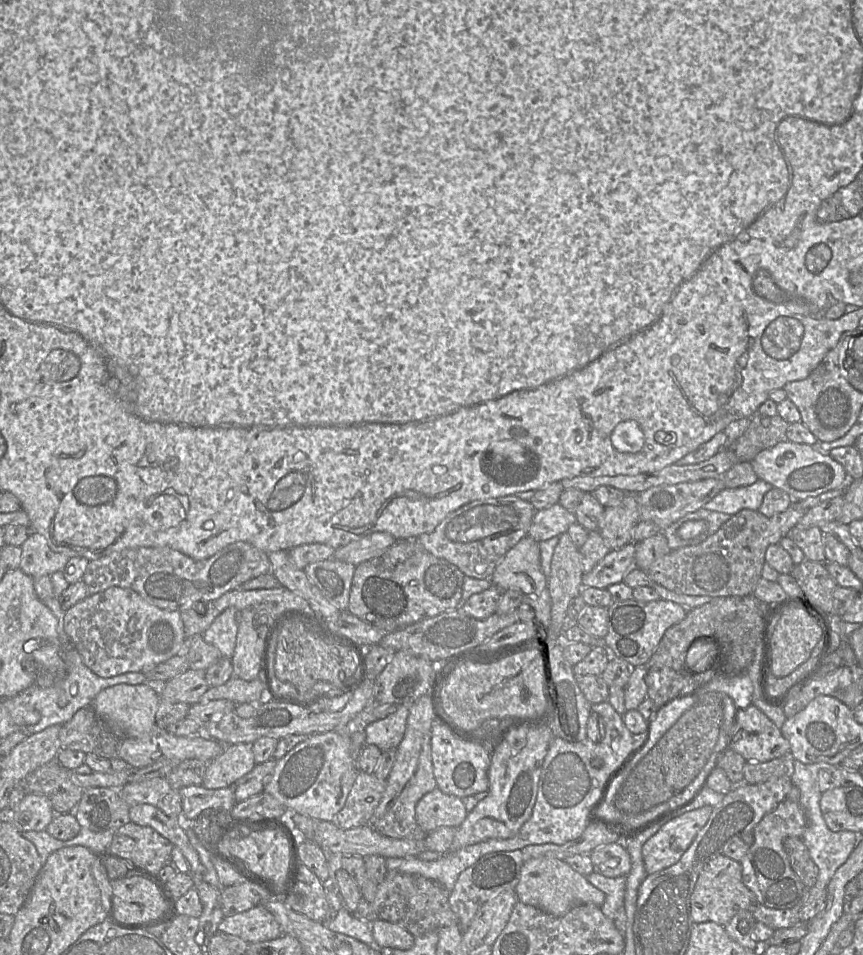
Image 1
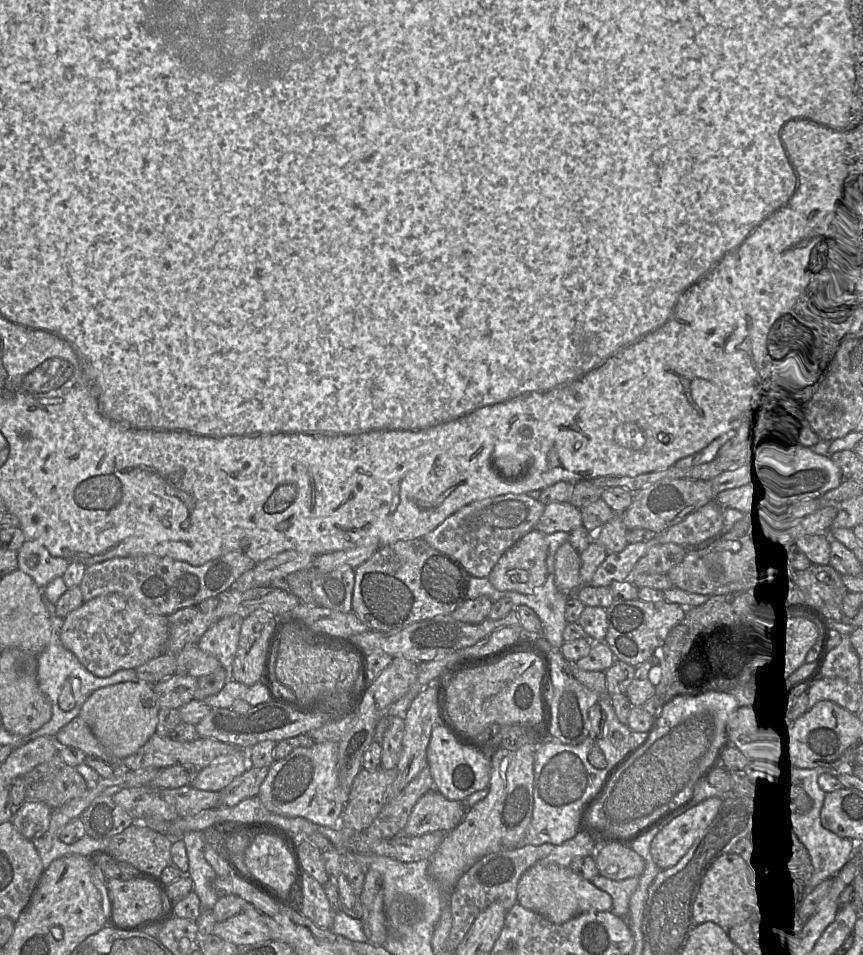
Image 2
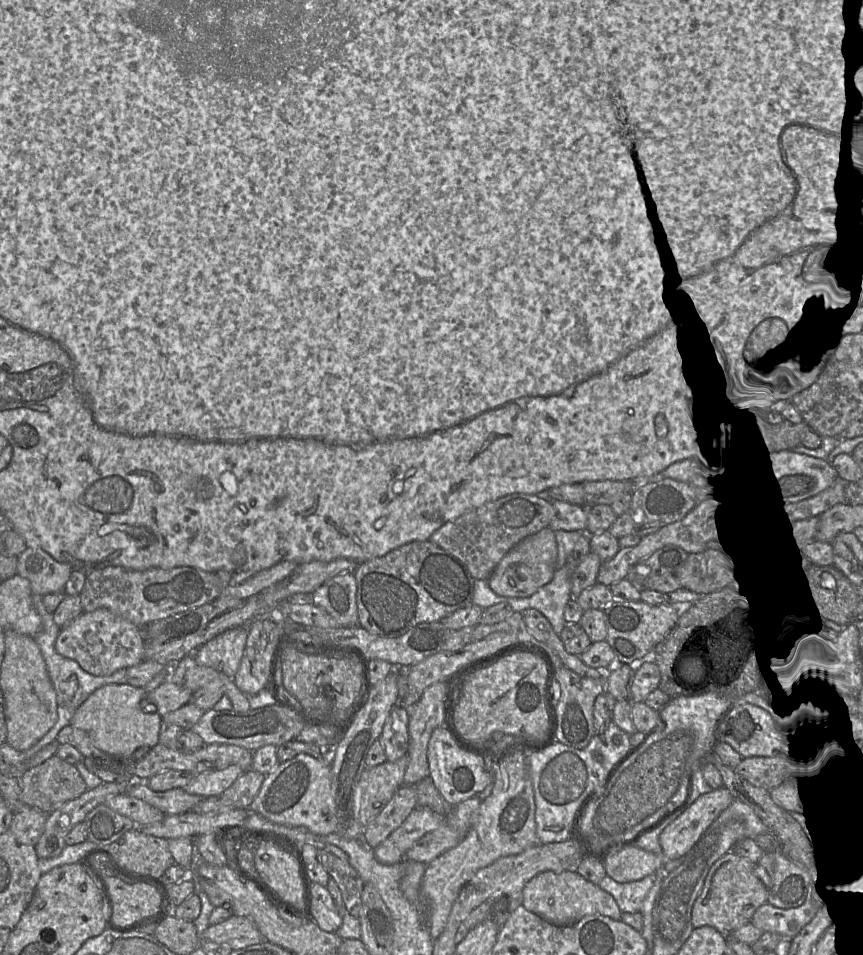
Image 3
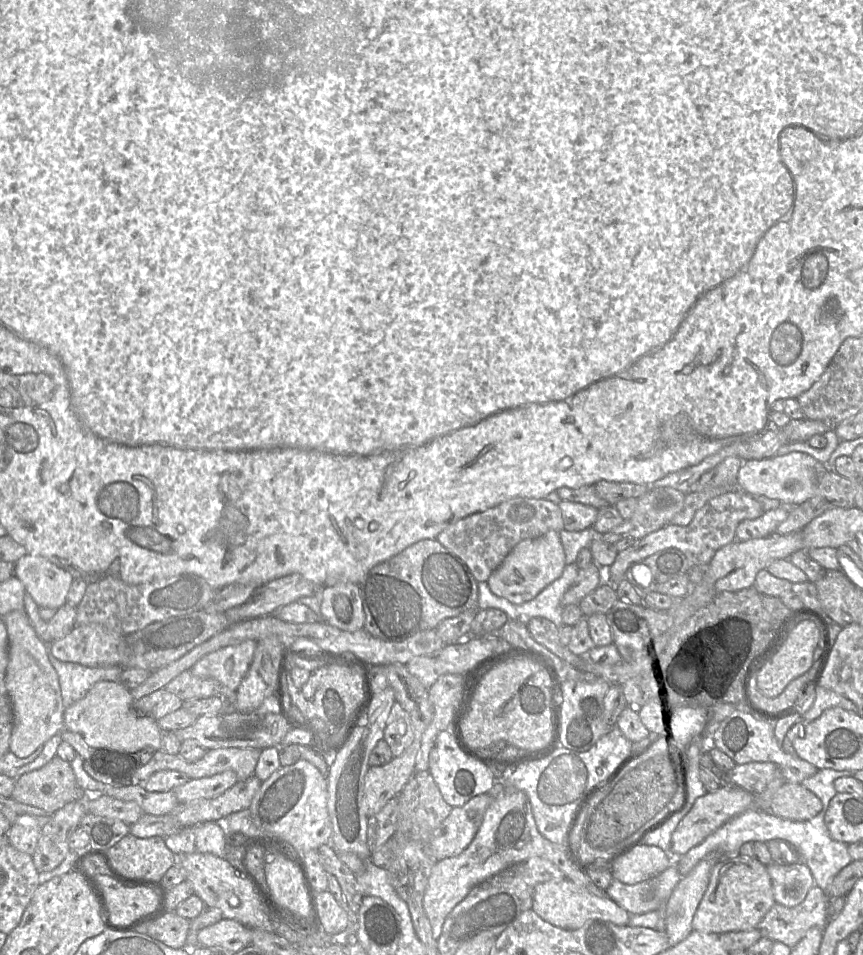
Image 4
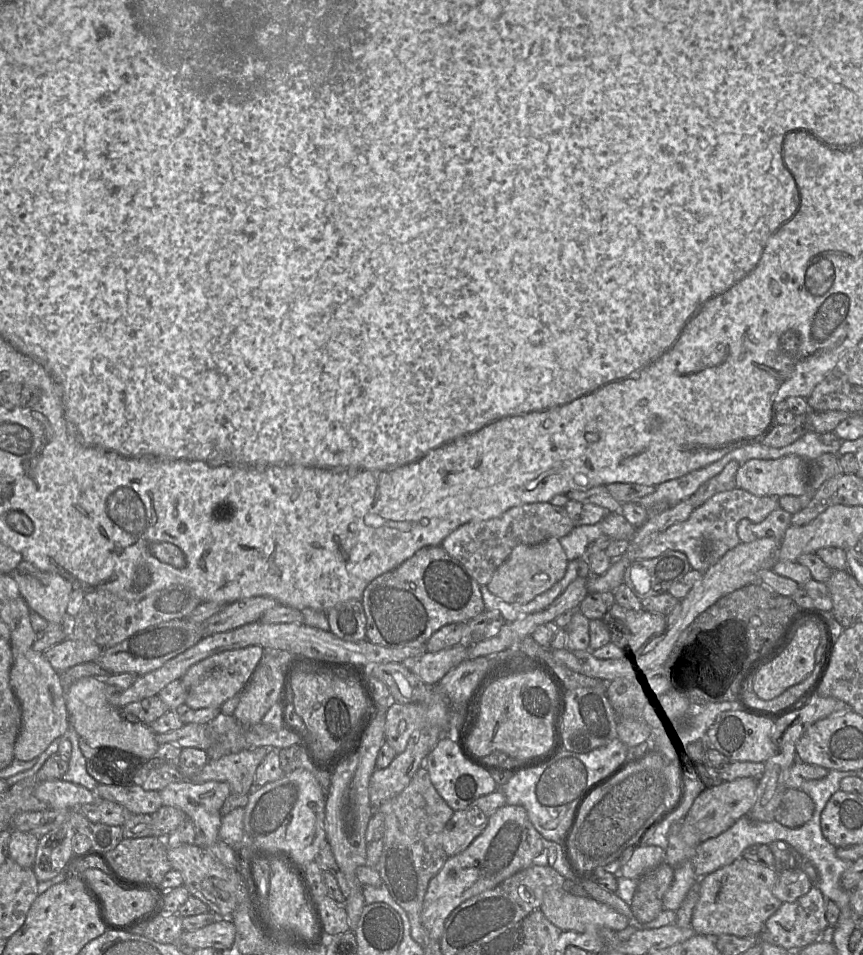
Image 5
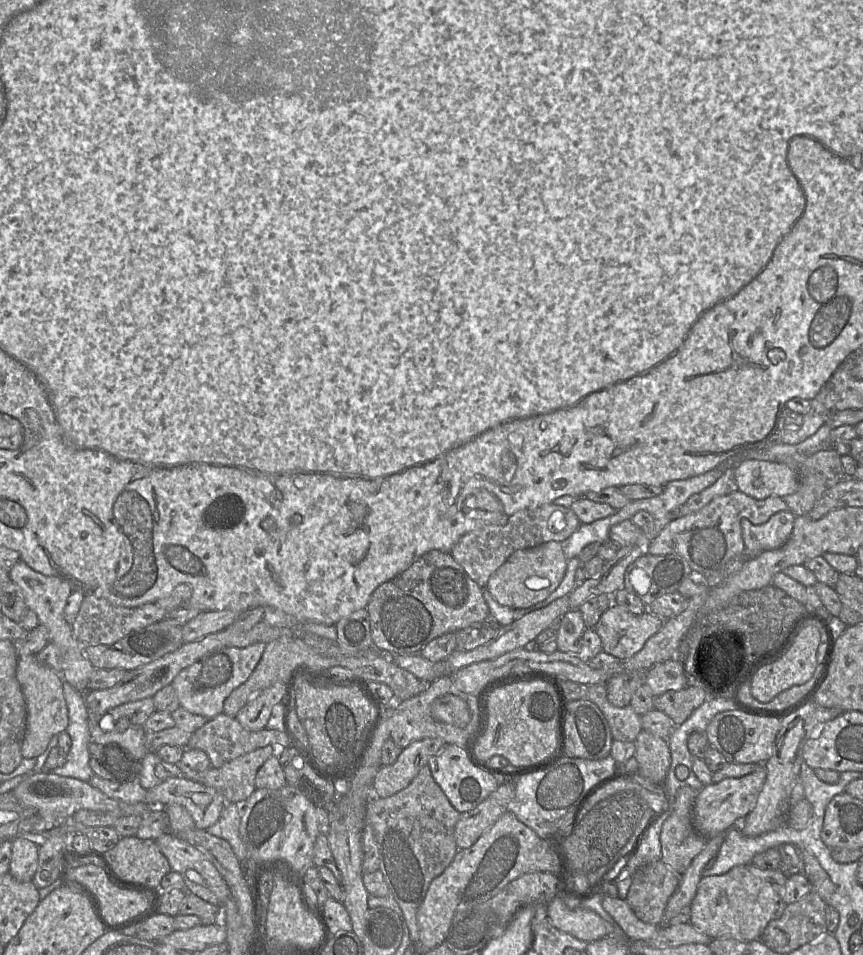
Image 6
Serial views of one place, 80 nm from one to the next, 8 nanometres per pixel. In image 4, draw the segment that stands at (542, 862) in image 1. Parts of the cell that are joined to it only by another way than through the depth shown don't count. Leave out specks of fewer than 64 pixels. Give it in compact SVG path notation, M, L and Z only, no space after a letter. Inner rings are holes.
M568 879L538 884L534 889L532 910L543 920L567 930L579 929L590 919L611 922L618 926L628 925L630 922L630 913L610 897L595 896Z

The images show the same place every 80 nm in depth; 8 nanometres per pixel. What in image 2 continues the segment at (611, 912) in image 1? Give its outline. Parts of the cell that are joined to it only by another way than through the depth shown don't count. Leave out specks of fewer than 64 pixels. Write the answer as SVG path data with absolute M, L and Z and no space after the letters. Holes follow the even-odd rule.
M597 875L591 881L597 888L607 892L613 900L611 912L621 918L629 914L629 902L639 885L640 877L631 877L620 881Z

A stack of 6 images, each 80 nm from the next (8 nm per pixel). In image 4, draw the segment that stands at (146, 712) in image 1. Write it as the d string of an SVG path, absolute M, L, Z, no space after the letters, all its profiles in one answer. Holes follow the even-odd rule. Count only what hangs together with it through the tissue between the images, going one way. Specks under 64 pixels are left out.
M100 681L86 695L64 710L64 729L80 734L92 748L109 748L125 752L151 753L161 747L162 731L157 720L139 717L130 690L119 682Z

